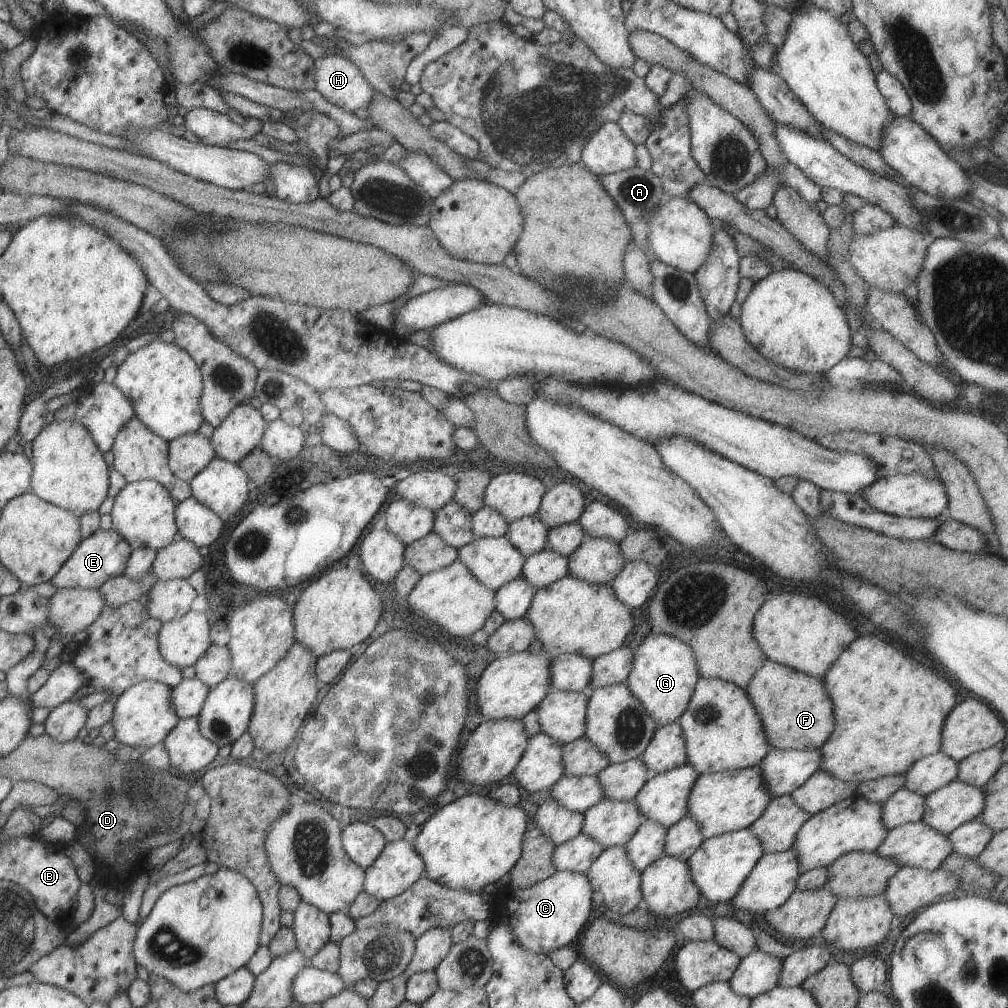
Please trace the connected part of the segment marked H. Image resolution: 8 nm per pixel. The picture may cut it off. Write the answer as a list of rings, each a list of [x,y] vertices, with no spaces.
[[[344,55],[314,59],[315,89],[328,102],[347,111],[369,108],[375,88],[361,70]]]

